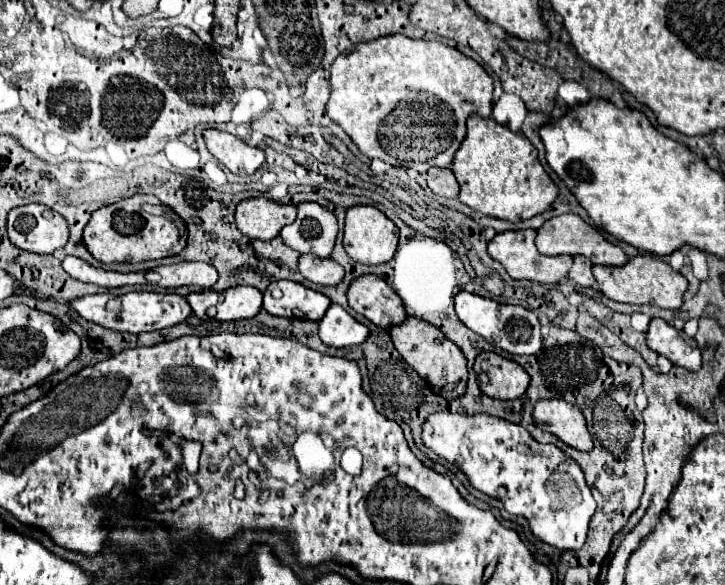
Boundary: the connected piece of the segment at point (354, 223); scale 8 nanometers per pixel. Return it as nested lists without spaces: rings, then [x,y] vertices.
[[[358,205],[346,211],[344,249],[354,261],[368,265],[382,265],[394,257],[396,247],[398,247],[398,227],[380,209],[370,205]]]

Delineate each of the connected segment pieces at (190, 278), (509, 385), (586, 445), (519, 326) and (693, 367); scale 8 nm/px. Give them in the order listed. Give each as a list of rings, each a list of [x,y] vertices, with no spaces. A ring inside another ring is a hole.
[[[176,263],[176,265],[160,265],[154,271],[160,273],[162,287],[182,287],[182,285],[198,285],[202,289],[210,289],[218,281],[218,273],[208,263]]]
[[[492,351],[476,357],[474,371],[478,375],[480,391],[494,399],[518,399],[524,395],[530,383],[530,375],[524,371],[524,367]]]
[[[564,399],[538,401],[534,407],[534,421],[540,429],[554,433],[562,443],[578,451],[592,451],[594,447],[582,411]]]
[[[460,291],[454,297],[456,303],[456,315],[458,319],[472,329],[474,333],[482,335],[486,341],[490,341],[494,347],[500,347],[512,355],[534,355],[542,349],[542,337],[540,337],[540,323],[538,317],[520,307],[520,305],[506,305],[498,303],[494,299],[486,299],[468,291]]]
[[[652,319],[650,327],[646,331],[648,347],[666,359],[670,359],[674,365],[680,365],[688,371],[698,371],[702,357],[696,341],[688,337],[684,331],[674,329],[664,319]]]

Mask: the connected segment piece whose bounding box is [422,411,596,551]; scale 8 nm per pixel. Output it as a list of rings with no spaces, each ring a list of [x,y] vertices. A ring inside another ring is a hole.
[[[448,411],[428,417],[422,441],[464,471],[478,491],[500,499],[508,513],[526,517],[532,533],[542,541],[564,551],[576,551],[586,543],[596,501],[580,465],[556,445],[542,445],[524,427],[488,413],[454,415]]]

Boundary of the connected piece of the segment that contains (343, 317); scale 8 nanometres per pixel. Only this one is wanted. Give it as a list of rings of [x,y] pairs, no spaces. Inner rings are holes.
[[[330,305],[326,315],[320,319],[320,339],[330,347],[352,347],[362,345],[370,335],[370,329],[358,323],[340,305]]]

